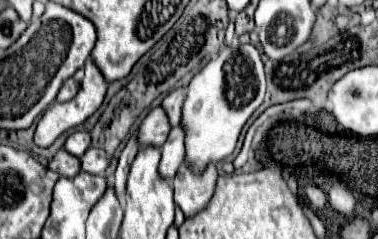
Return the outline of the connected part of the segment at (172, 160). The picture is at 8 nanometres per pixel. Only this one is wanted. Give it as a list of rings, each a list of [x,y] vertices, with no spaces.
[[[178,124],[170,130],[170,136],[166,144],[162,146],[162,162],[160,162],[160,174],[168,180],[174,178],[178,168],[184,164],[184,128]]]

